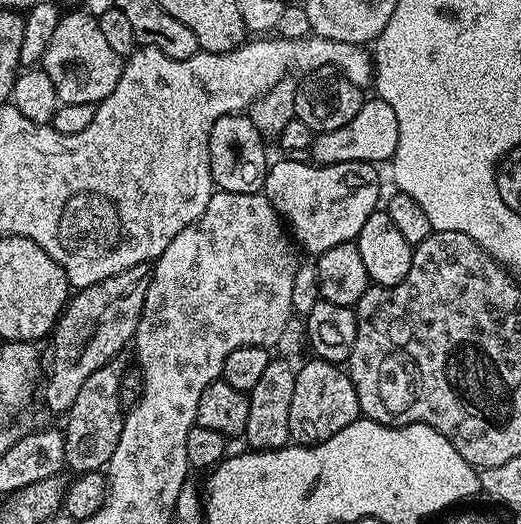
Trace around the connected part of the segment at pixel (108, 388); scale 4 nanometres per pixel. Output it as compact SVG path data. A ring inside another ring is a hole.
M116 357L97 369L85 380L77 392L70 408L65 412L67 427L62 428L65 441L65 464L72 467L72 472L98 471L106 468L113 457L113 449L117 449L117 441L121 441L121 429L125 409L119 400L121 377L125 370L122 358Z

